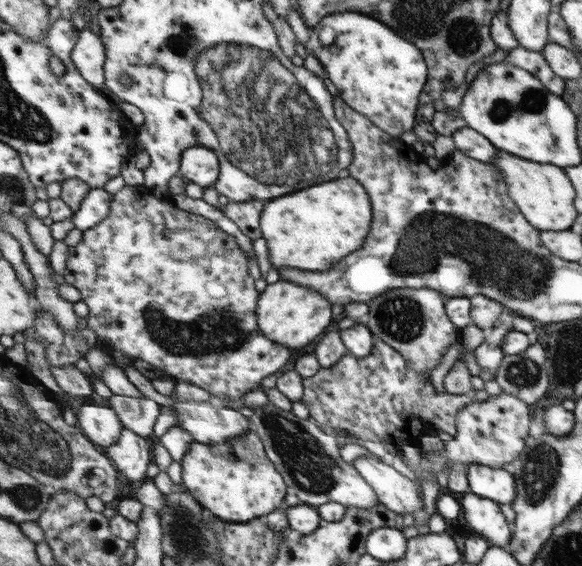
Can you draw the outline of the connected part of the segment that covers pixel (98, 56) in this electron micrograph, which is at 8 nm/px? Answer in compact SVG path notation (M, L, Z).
M87 28L83 29L72 51L72 58L87 81L99 89L106 88L106 49L101 36Z

